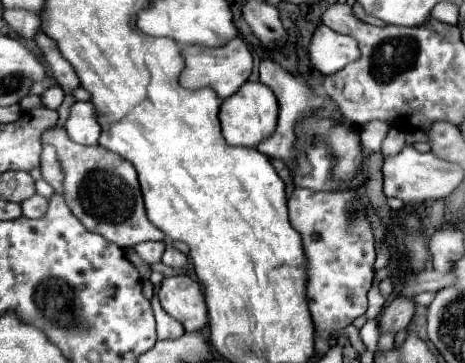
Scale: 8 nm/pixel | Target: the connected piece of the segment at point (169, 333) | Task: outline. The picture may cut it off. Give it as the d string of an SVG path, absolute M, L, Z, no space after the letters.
M153 297L151 299L151 307L153 307L153 313L155 313L155 321L157 321L157 337L159 339L175 339L179 335L183 335L183 327L179 321L175 321L173 317L169 317L161 305L159 305L159 299Z

